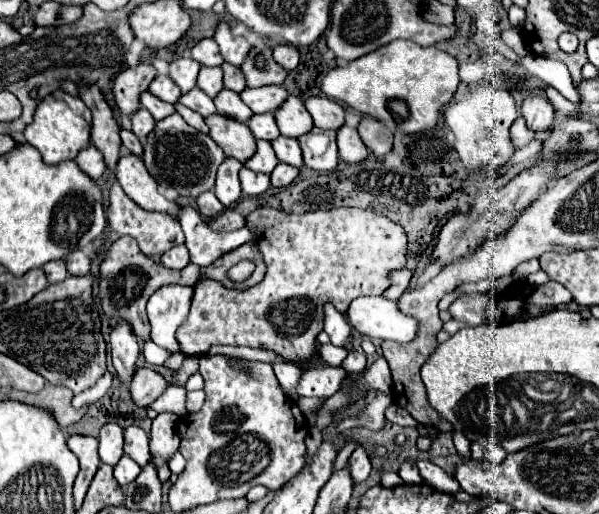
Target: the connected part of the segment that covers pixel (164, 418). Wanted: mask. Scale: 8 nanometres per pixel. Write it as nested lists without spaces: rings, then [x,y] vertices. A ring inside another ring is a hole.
[[[161,412],[153,420],[151,428],[151,452],[153,452],[153,464],[159,468],[159,480],[167,482],[169,472],[169,460],[179,448],[179,434],[175,430],[177,416],[171,412]]]

